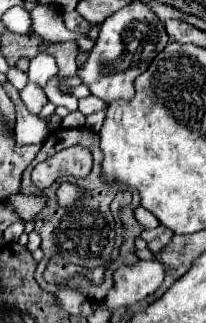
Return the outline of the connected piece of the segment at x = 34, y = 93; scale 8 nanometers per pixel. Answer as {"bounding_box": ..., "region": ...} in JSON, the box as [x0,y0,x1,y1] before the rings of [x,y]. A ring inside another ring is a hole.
{"bounding_box":[20,82,48,114],"region":[[[28,82],[28,84],[20,90],[20,98],[24,100],[26,108],[28,108],[32,114],[40,114],[40,110],[48,104],[46,92],[44,92],[36,82]]]}

